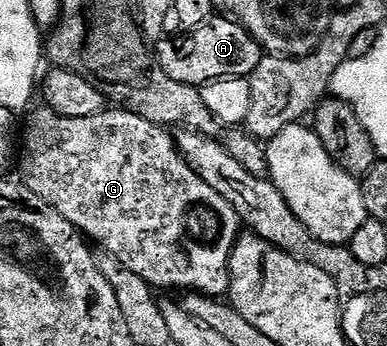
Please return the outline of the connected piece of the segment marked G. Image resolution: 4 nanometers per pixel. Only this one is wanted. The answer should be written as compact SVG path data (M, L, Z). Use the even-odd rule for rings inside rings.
M48 108L40 109L36 114L26 115L27 127L21 130L21 181L24 186L61 212L61 216L65 216L65 220L69 220L80 235L86 236L96 247L103 246L99 248L121 260L129 272L141 276L152 289L181 288L183 292L203 293L218 298L230 291L230 271L224 265L191 264L190 252L180 250L178 244L185 236L187 214L194 207L205 206L219 217L224 239L240 237L240 218L229 201L205 184L205 180L201 180L179 154L174 137L164 127L128 112L104 112L85 119L69 119Z

